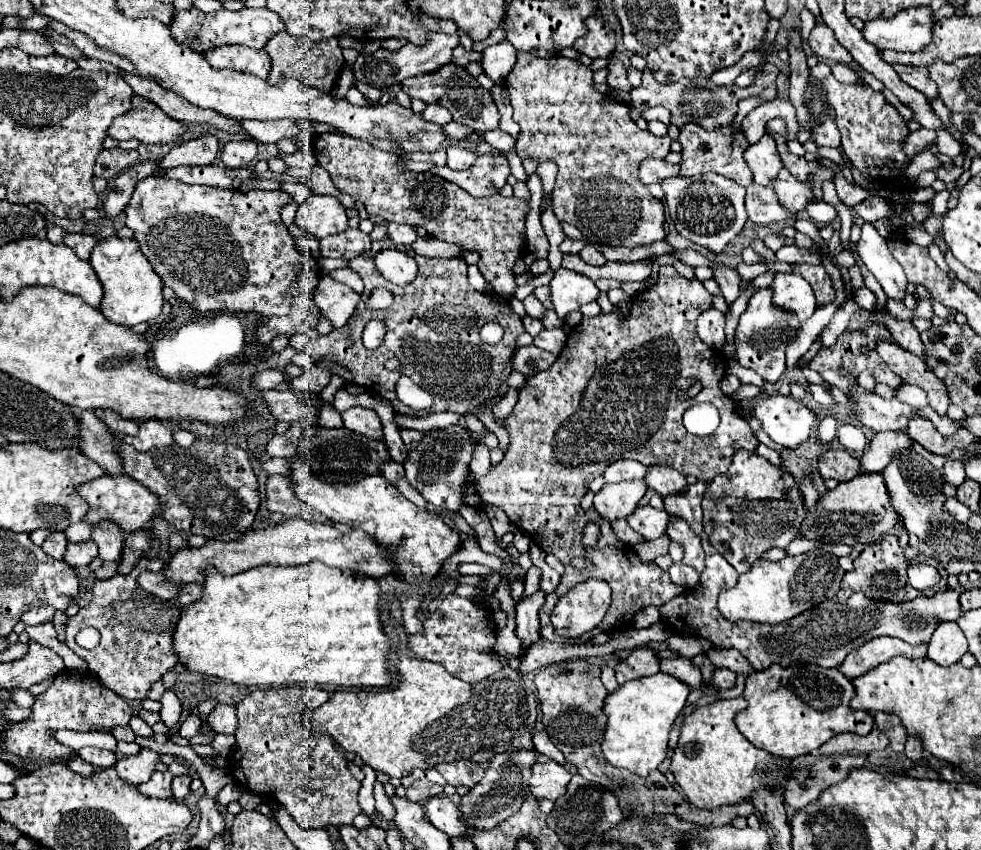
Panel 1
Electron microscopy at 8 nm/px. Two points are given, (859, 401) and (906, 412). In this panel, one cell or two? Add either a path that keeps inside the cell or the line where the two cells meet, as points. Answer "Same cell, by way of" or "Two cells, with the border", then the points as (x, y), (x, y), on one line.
Same cell, by way of (877, 404)

